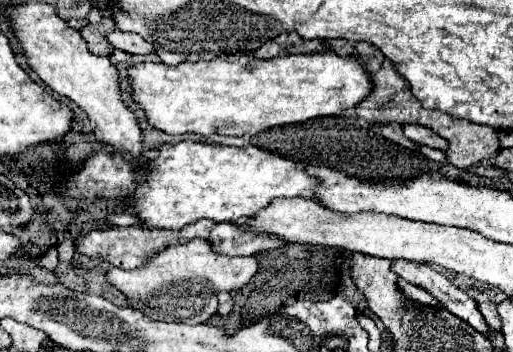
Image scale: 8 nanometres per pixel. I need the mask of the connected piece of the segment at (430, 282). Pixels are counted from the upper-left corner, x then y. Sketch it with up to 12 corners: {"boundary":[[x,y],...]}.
{"boundary":[[393,260],[407,282],[425,288],[451,314],[485,334],[477,302],[425,262]]}

